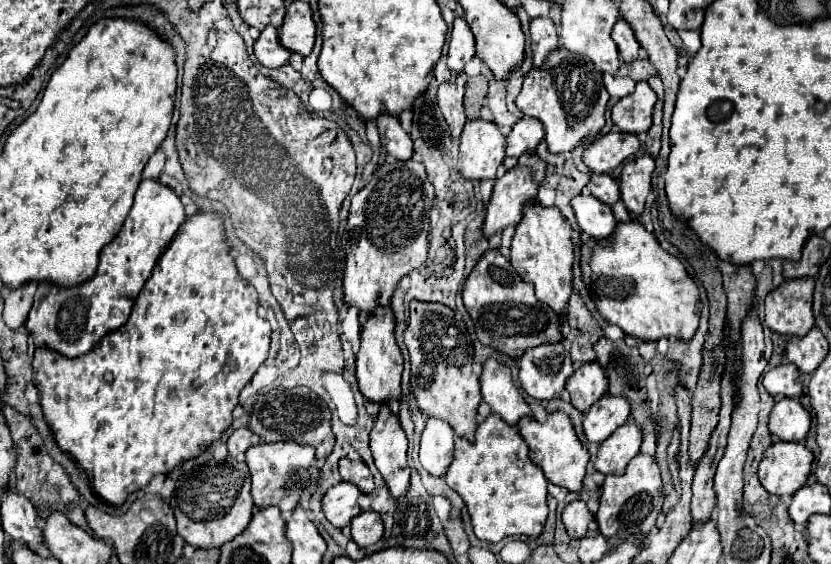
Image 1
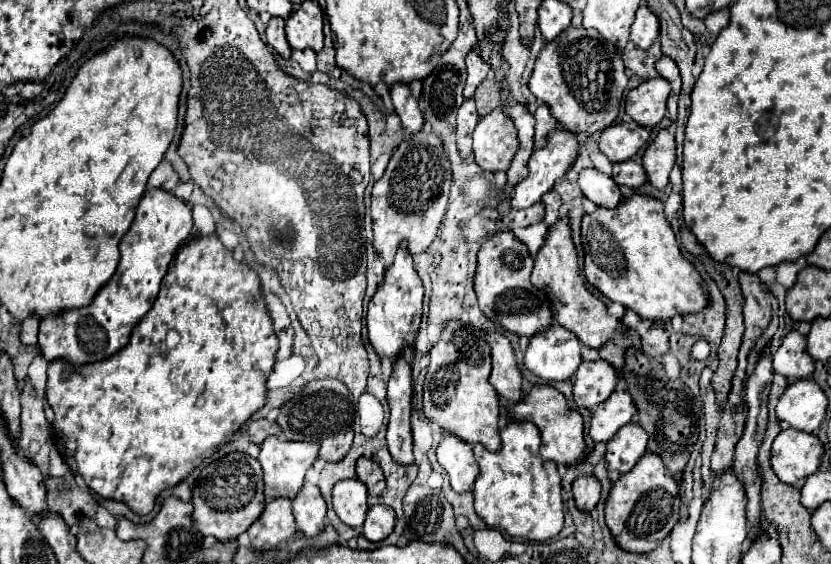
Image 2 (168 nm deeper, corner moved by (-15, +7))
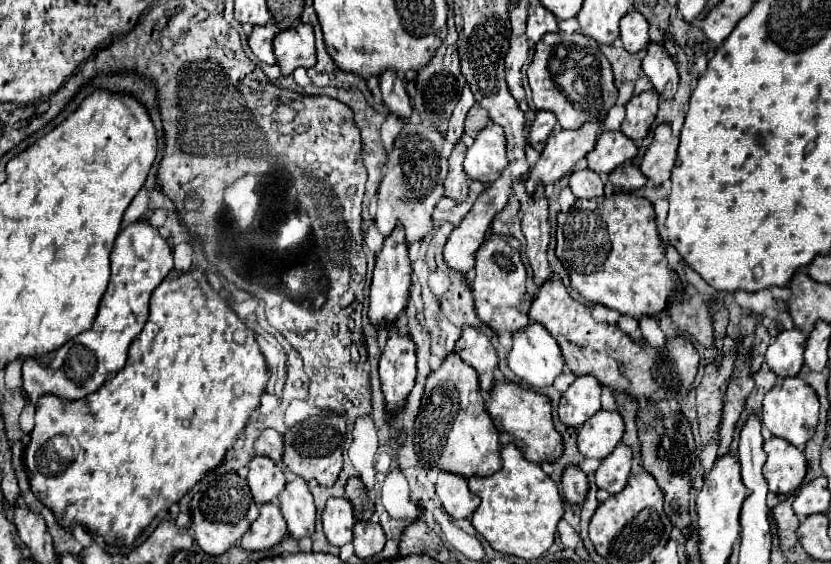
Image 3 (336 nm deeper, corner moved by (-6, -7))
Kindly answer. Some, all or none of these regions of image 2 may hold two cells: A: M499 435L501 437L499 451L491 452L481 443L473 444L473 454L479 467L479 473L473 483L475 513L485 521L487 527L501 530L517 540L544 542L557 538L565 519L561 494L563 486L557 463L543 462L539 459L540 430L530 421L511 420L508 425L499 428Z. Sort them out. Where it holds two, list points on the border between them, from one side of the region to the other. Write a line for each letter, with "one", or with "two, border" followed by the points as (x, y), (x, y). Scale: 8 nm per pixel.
A: one

